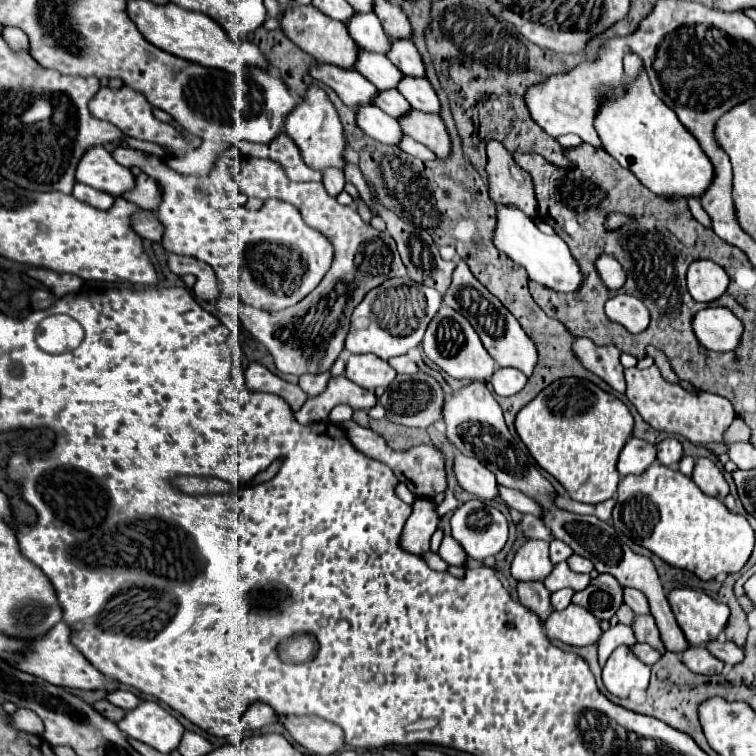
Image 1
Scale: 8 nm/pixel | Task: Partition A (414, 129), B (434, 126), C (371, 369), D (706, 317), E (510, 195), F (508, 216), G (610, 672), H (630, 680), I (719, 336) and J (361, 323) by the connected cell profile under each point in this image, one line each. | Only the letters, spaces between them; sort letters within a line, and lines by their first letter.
A B
C
D I
E
F
G H
J

